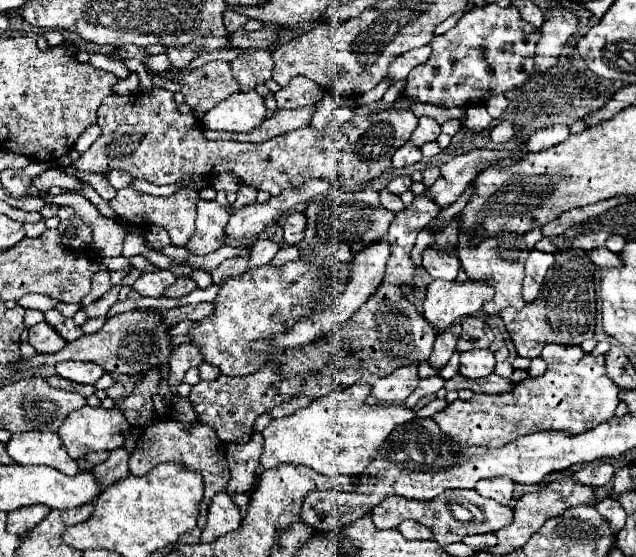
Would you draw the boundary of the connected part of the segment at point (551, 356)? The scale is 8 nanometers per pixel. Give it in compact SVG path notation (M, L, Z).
M545 346L541 358L551 364L551 362L561 362L561 364L577 364L583 358L583 350L579 346Z

